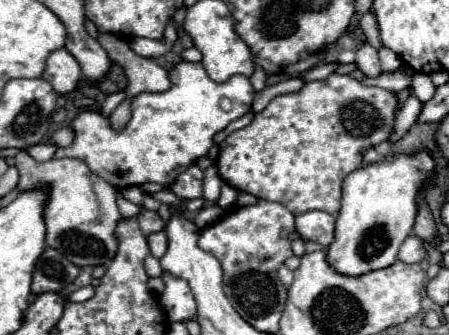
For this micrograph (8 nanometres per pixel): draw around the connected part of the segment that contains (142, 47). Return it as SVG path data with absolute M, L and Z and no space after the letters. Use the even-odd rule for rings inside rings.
M173 20L167 24L165 32L163 32L163 38L159 40L151 40L151 38L135 38L131 42L131 50L139 56L145 56L145 58L155 58L155 56L163 56L171 50L173 42L177 40L177 32L175 32L175 24Z

